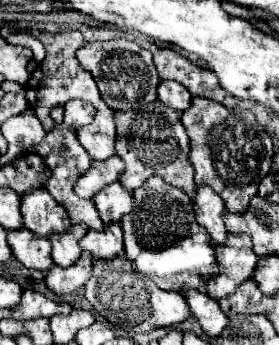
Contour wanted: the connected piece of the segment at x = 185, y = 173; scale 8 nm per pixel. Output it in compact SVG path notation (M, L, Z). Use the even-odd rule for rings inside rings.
M160 102L146 106L144 110L126 110L116 112L116 152L124 160L126 170L120 176L120 184L126 190L136 190L144 186L144 182L150 176L160 176L166 180L166 184L182 188L190 198L196 196L196 184L194 184L194 170L188 162L188 136L180 122L180 114L176 110L168 110L166 106L160 106Z

